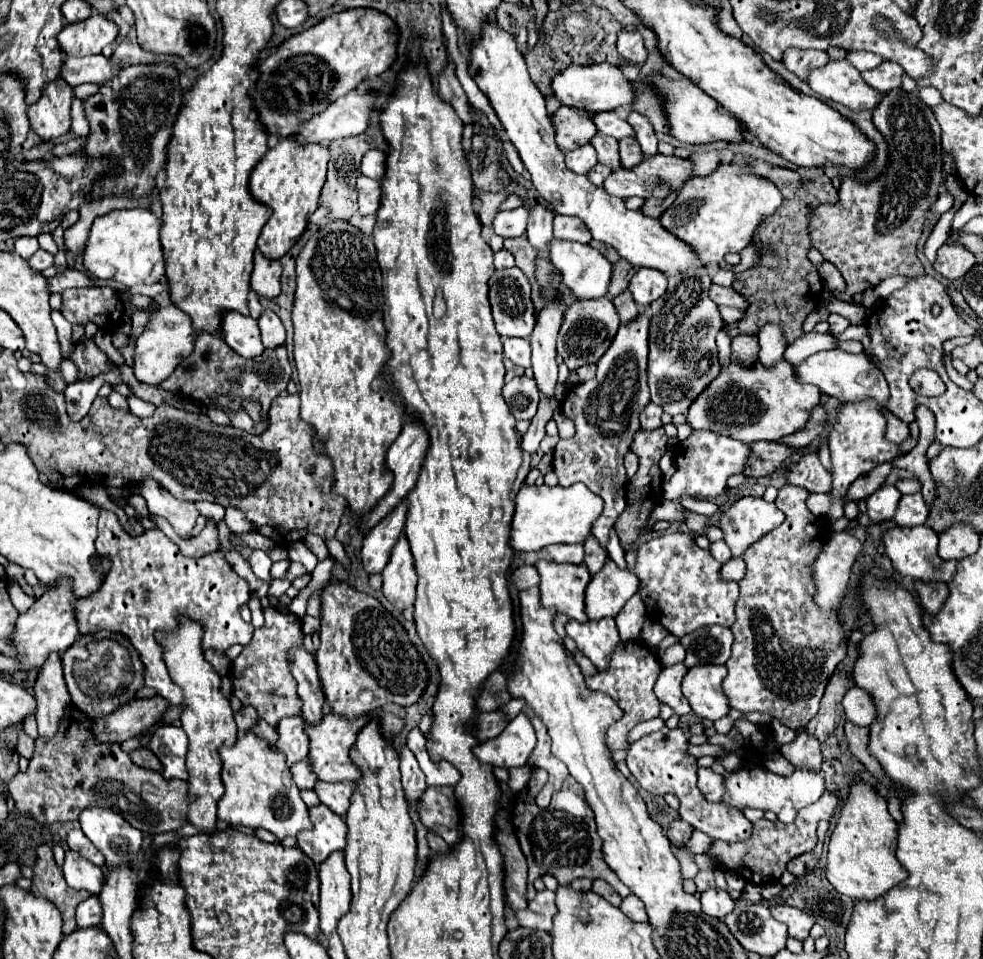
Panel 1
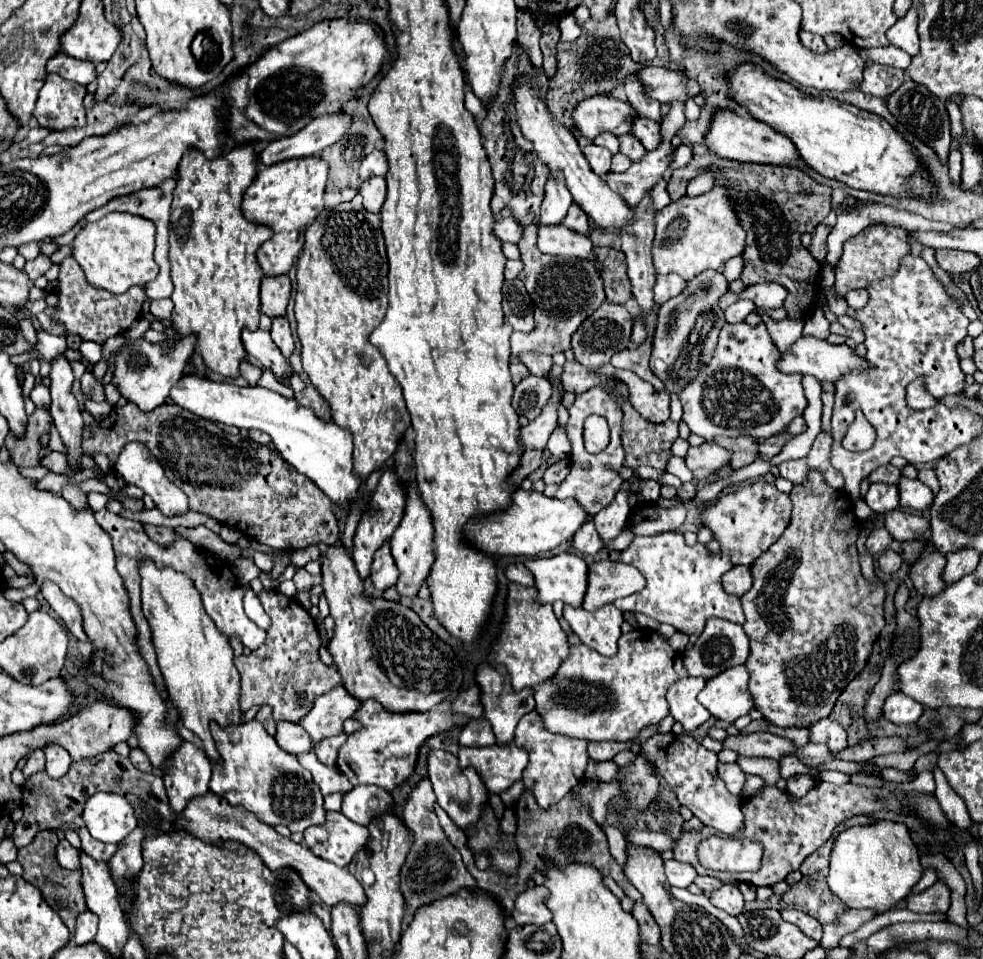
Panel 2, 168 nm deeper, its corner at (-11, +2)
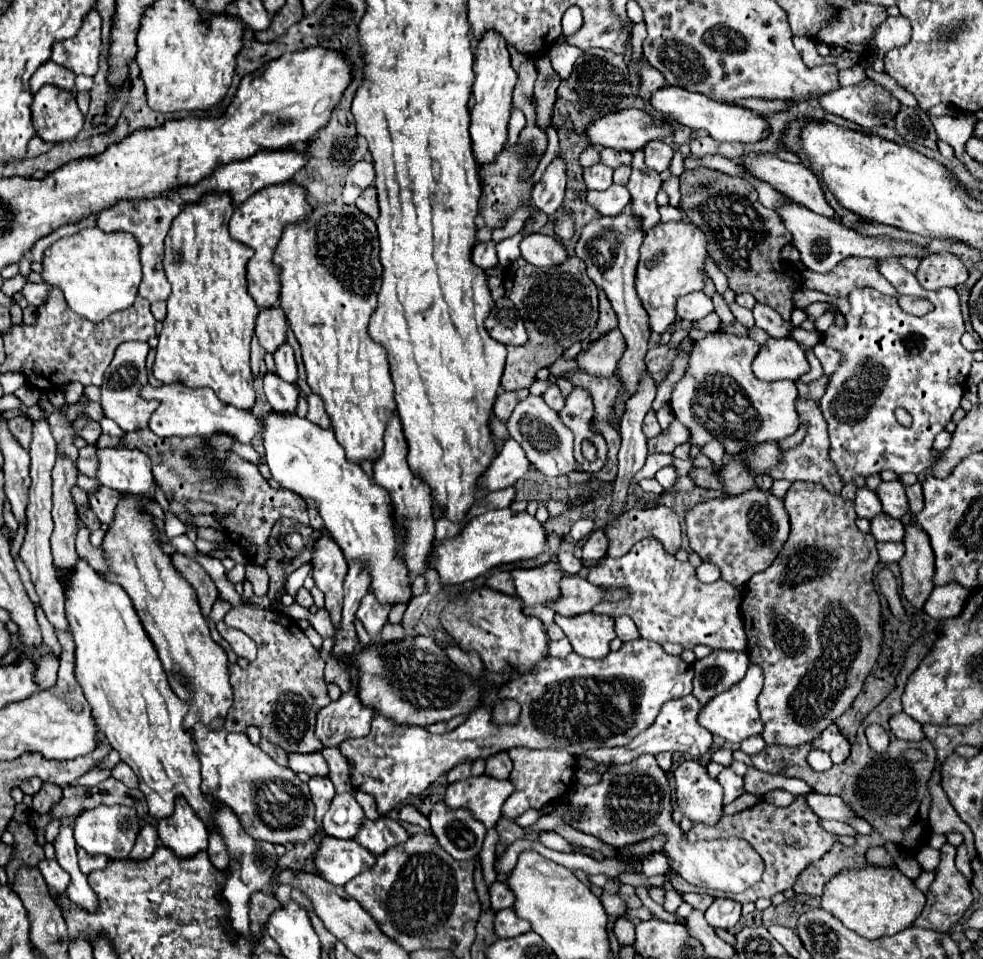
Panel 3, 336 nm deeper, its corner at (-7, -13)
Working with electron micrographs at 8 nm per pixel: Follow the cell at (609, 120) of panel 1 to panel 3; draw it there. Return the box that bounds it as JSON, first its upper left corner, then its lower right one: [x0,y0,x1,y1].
[644,140,674,172]

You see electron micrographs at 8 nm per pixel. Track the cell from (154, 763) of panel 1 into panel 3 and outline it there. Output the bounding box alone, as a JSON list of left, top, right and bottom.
[112,762,138,788]

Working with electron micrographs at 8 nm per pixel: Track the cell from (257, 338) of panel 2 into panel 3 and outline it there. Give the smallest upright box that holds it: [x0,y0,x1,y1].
[264,374,300,414]

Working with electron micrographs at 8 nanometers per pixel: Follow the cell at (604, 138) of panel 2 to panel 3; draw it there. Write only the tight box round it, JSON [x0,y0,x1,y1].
[580,146,600,168]

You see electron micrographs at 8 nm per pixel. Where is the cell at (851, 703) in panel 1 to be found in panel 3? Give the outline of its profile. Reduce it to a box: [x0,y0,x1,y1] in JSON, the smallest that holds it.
[890,712,924,742]

